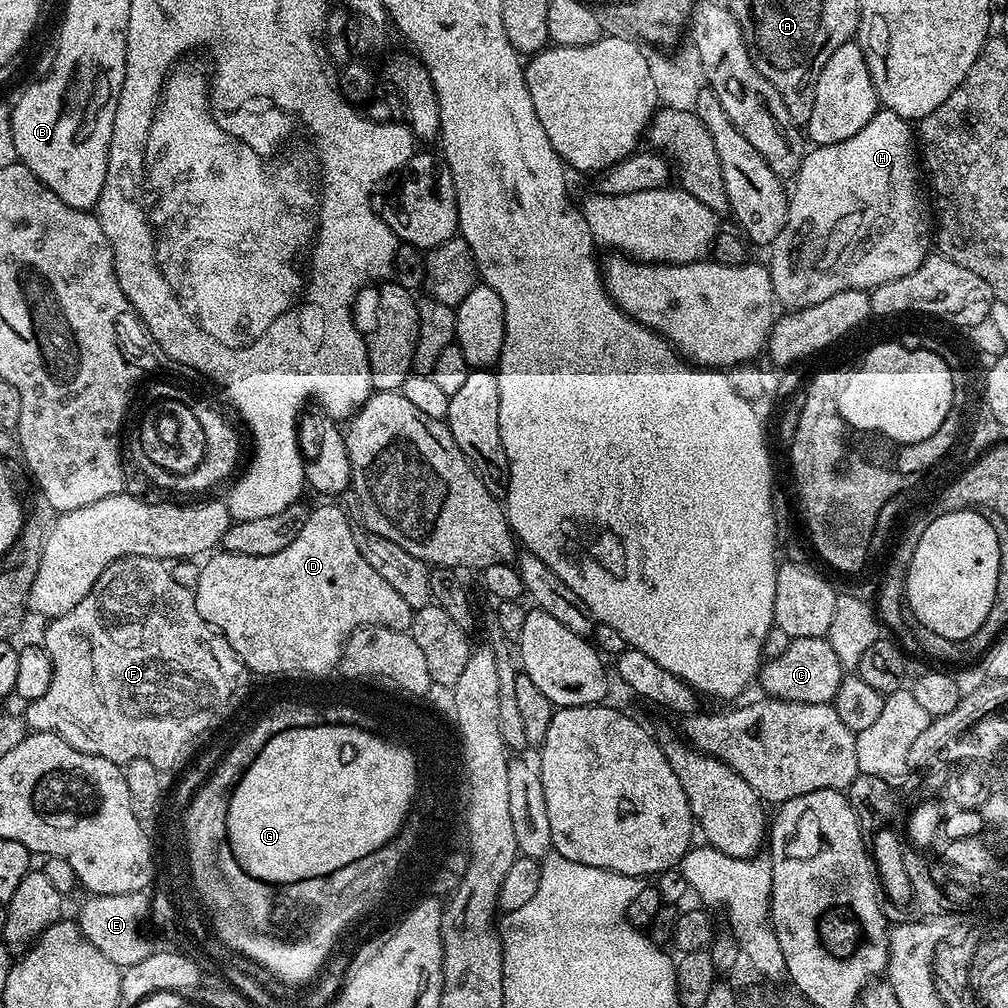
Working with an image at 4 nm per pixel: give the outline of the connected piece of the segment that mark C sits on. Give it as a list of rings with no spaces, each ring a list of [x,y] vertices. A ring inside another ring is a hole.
[[[823,636],[789,639],[779,654],[773,655],[763,665],[758,684],[765,688],[772,698],[810,702],[811,704],[832,704],[846,675],[844,663],[834,654],[834,646]]]

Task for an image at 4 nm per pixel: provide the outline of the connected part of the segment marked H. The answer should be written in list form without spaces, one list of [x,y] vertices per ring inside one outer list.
[[[881,110],[858,132],[854,138],[846,138],[846,142],[837,144],[822,144],[813,147],[805,155],[800,164],[800,170],[794,177],[796,189],[793,187],[788,201],[788,213],[786,214],[786,226],[782,226],[782,234],[770,245],[772,252],[772,294],[777,301],[785,304],[785,309],[799,310],[809,308],[818,302],[826,302],[826,298],[834,298],[834,294],[841,292],[843,288],[862,288],[873,290],[880,284],[890,282],[894,278],[902,278],[910,274],[910,270],[918,270],[922,262],[930,255],[930,216],[924,213],[924,204],[920,201],[920,176],[916,173],[918,168],[918,152],[912,149],[914,144],[914,128],[909,121],[903,120],[898,114],[887,110]]]

